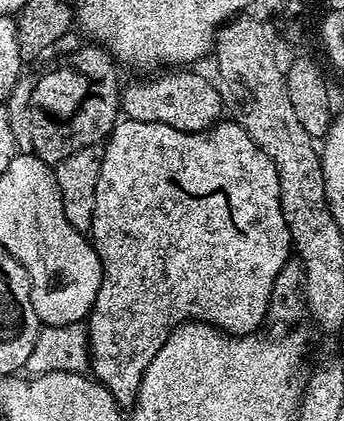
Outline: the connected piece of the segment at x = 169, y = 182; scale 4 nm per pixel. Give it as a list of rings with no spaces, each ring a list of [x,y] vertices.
[[[123,117],[107,136],[103,149],[99,160],[99,176],[95,182],[95,204],[89,228],[89,242],[103,267],[103,276],[97,289],[95,303],[91,307],[91,314],[85,320],[85,330],[89,348],[89,367],[92,372],[95,370],[94,378],[110,391],[116,403],[126,405],[130,399],[132,402],[136,398],[139,385],[155,355],[167,344],[168,337],[182,323],[208,323],[209,326],[225,331],[228,335],[250,335],[258,332],[259,326],[262,323],[264,325],[268,318],[267,306],[274,281],[292,254],[293,248],[291,234],[281,213],[281,189],[277,169],[271,158],[255,144],[253,137],[249,137],[249,133],[240,123],[220,121],[208,131],[182,131],[169,125],[133,121]]]

